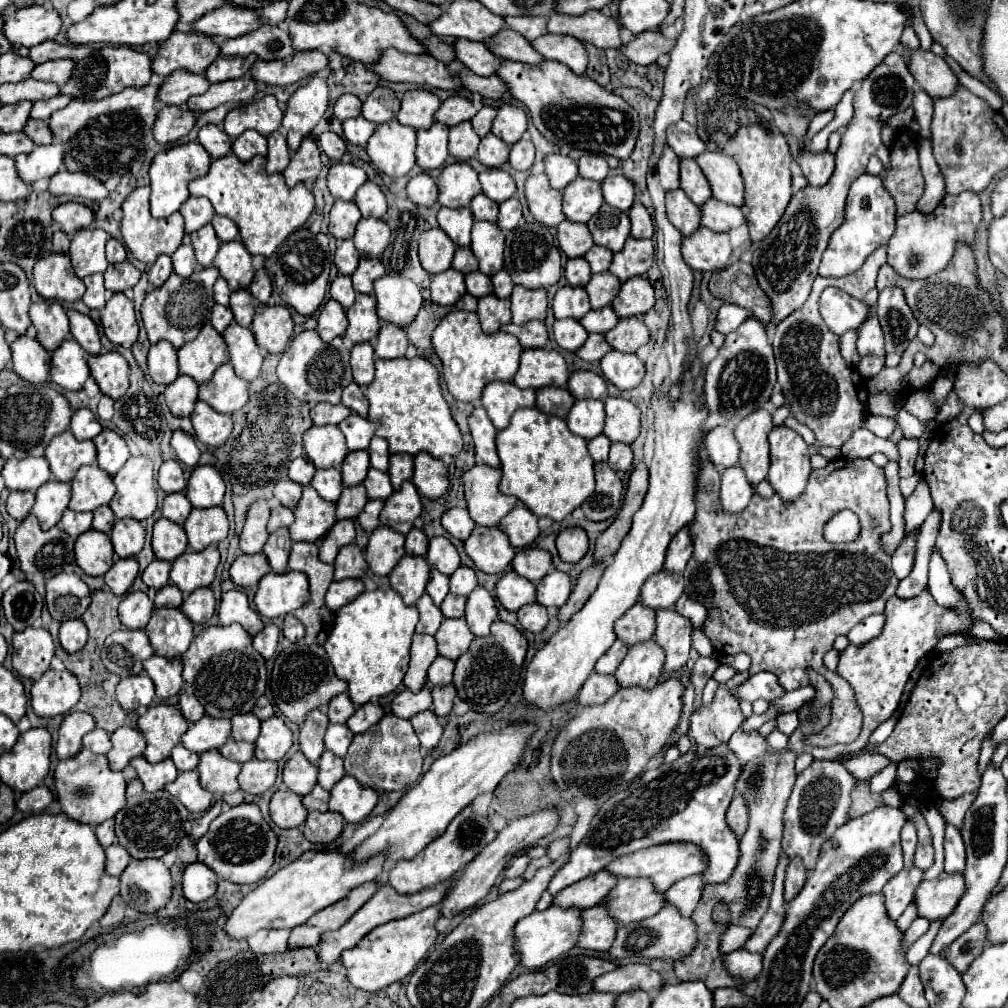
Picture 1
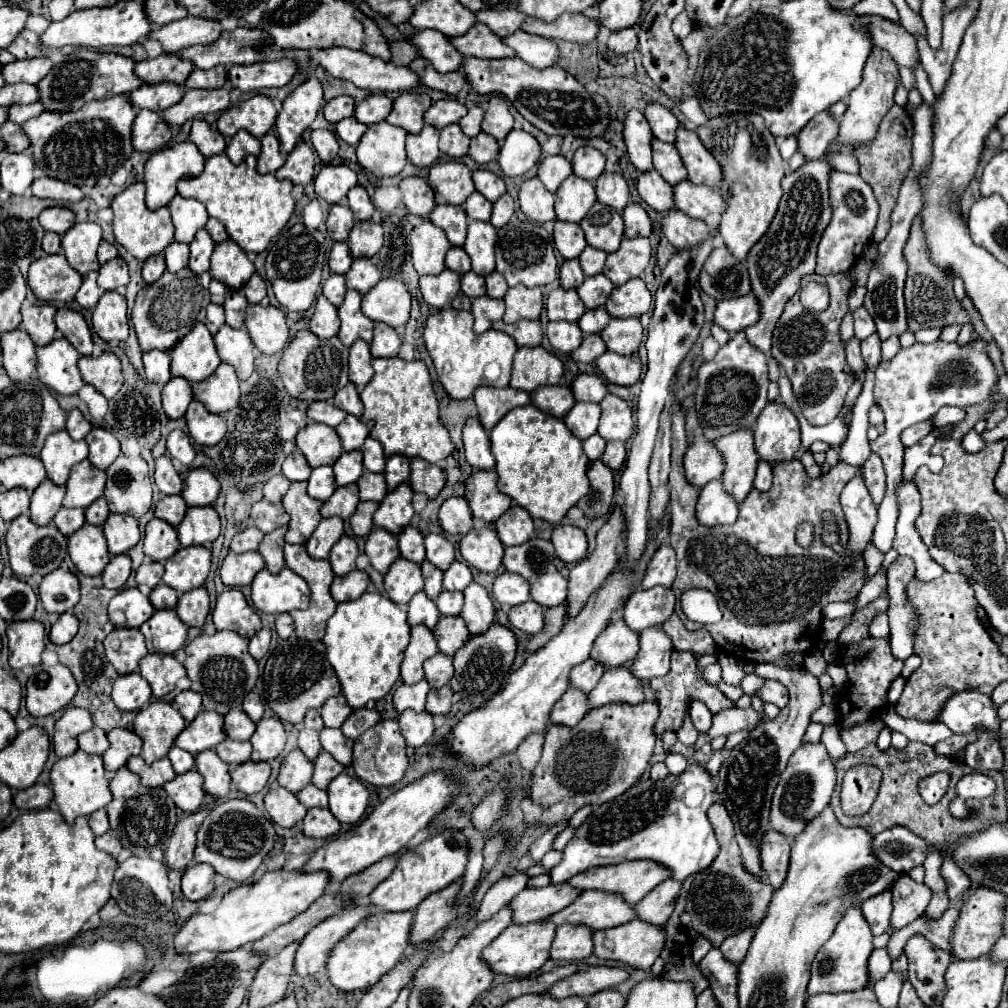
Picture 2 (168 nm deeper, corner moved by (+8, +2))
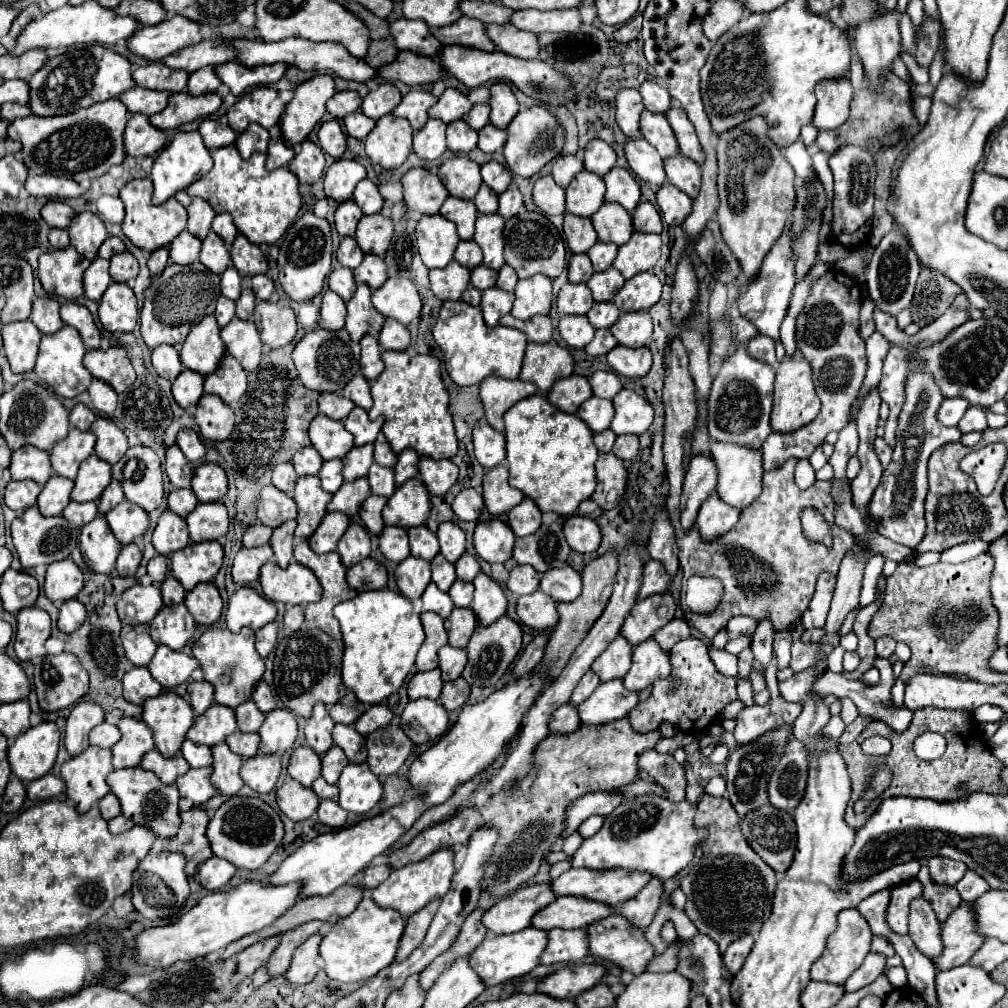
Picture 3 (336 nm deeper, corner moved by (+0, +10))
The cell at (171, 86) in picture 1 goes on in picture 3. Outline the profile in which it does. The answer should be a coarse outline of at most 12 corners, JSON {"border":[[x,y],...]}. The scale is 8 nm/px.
{"border":[[134,86],[120,94],[130,114],[164,110],[168,90]]}

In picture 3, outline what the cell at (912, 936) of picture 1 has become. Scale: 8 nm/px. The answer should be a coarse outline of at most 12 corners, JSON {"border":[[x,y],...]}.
{"border":[[870,952],[844,982],[846,992],[874,982],[886,968],[886,956]]}

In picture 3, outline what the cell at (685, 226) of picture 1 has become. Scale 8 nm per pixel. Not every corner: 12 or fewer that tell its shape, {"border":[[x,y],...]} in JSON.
{"border":[[644,138],[628,140],[624,152],[640,180],[666,184],[664,160]]}

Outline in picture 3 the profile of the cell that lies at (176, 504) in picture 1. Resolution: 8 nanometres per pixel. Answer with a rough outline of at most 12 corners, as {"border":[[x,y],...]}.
{"border":[[176,488],[168,494],[168,508],[188,516],[198,506],[190,488]]}

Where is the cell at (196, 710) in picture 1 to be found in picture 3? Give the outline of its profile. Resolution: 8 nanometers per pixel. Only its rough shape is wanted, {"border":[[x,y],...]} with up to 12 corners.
{"border":[[190,682],[188,702],[196,716],[214,704],[210,682]]}

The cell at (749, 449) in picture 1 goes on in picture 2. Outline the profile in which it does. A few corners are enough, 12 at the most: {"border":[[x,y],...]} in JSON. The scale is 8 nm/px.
{"border":[[752,430],[718,438],[724,490],[740,504],[758,464]]}

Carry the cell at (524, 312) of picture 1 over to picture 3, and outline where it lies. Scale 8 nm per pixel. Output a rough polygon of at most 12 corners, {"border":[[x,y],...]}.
{"border":[[544,274],[518,280],[512,316],[548,314],[552,280]]}

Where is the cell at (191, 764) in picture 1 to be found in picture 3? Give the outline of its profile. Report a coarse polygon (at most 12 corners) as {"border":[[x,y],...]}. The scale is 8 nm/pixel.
{"border":[[182,744],[182,756],[192,768],[212,764],[210,748],[194,744]]}

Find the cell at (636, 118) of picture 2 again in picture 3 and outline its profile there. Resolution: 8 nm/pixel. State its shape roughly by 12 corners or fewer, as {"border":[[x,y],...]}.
{"border":[[638,90],[616,96],[616,122],[628,138],[640,134],[644,102]]}

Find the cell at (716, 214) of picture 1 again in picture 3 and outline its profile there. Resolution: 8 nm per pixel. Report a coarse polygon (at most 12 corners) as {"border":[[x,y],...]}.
{"border":[[682,154],[664,162],[668,182],[692,200],[700,166]]}

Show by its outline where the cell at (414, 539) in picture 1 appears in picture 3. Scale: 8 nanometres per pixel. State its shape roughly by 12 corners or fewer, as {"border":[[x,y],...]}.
{"border":[[428,526],[408,530],[412,556],[432,560],[436,534]]}

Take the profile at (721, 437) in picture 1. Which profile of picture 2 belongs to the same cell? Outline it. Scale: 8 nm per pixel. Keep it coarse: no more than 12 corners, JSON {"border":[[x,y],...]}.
{"border":[[696,438],[684,454],[684,474],[704,488],[720,480],[724,462],[716,448]]}

